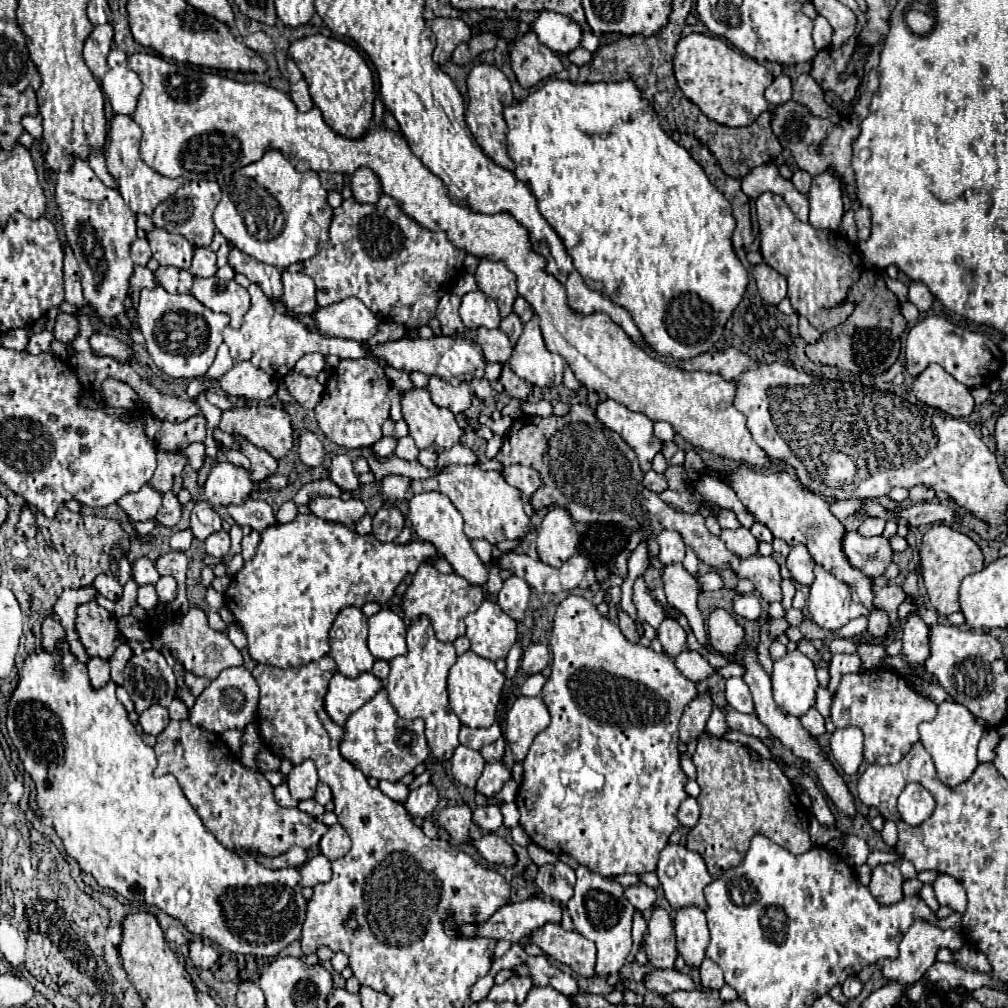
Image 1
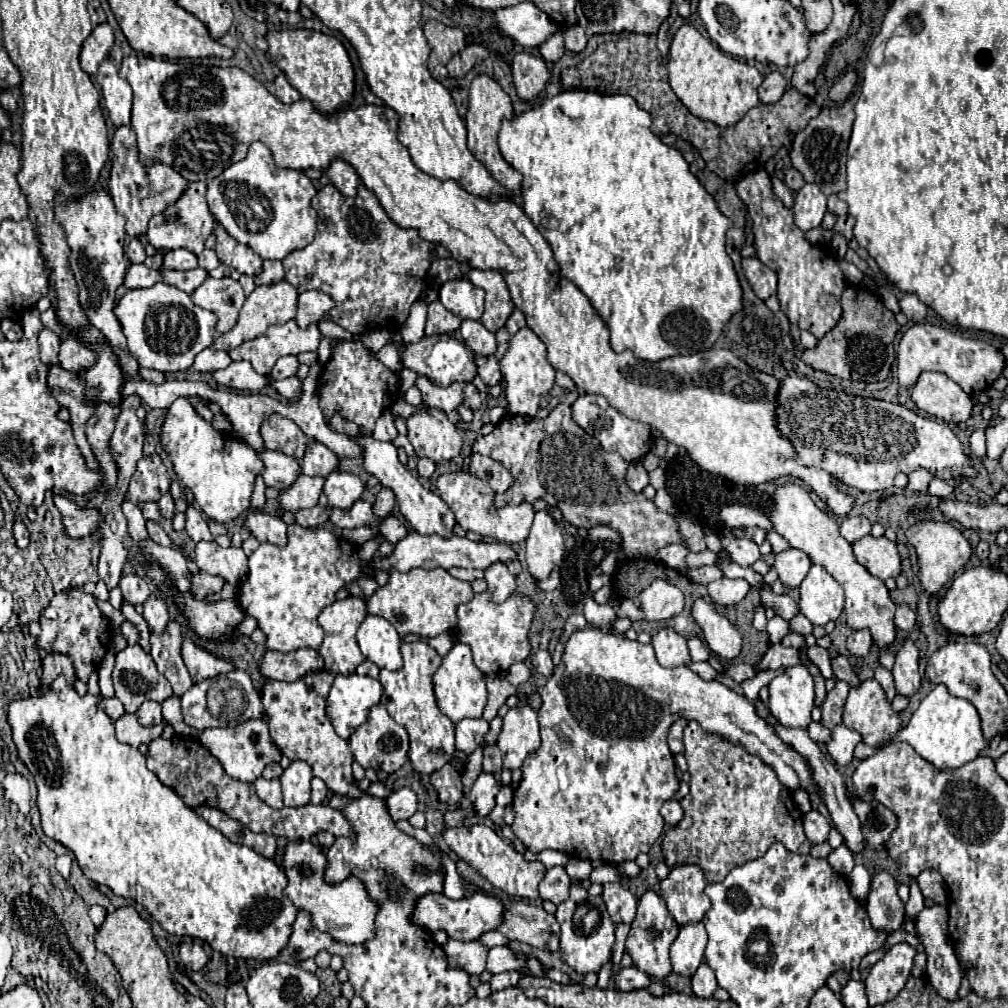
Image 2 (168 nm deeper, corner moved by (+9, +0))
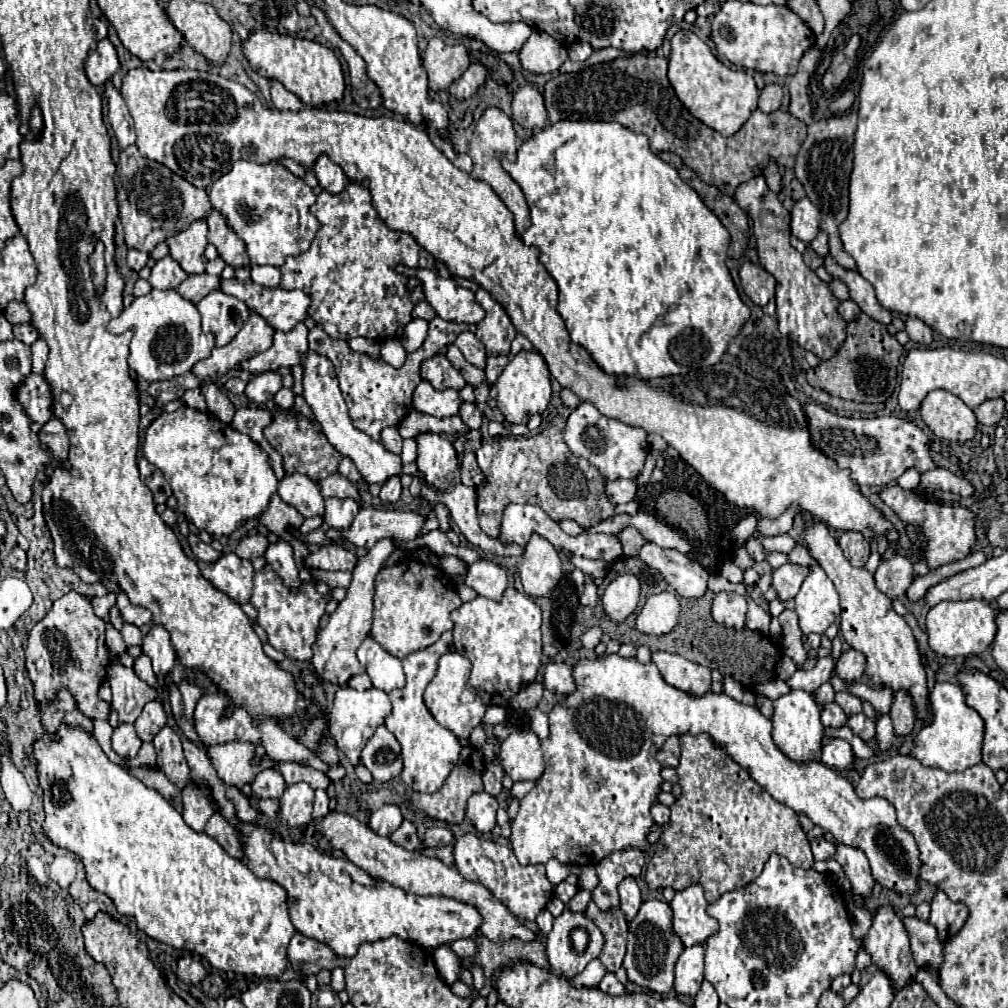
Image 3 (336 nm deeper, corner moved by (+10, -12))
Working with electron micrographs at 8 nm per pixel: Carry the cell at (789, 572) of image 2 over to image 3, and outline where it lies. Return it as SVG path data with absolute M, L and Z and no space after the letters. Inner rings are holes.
M784 564L778 570L774 570L772 586L778 592L778 598L780 600L792 600L808 572L810 570L806 566L798 566L798 564Z

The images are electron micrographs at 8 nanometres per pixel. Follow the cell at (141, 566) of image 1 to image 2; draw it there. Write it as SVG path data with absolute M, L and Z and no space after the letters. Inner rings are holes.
M125 574L119 582L119 588L123 592L123 598L127 602L131 602L133 606L143 604L147 600L147 596L151 594L151 586L149 586L147 578L137 576L137 574Z

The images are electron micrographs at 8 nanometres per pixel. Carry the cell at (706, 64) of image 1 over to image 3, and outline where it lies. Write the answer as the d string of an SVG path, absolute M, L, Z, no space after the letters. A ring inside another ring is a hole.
M678 30L672 36L672 52L668 66L668 80L680 98L680 102L690 110L690 114L702 120L712 130L722 136L736 134L750 114L758 108L758 88L754 78L742 70L732 70L724 66L710 48L690 30Z

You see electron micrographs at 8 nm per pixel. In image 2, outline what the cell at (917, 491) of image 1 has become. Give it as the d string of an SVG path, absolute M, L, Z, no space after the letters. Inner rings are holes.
M919 468L919 470L915 470L915 472L909 474L907 490L909 490L909 492L921 492L921 494L925 494L925 492L927 492L927 486L929 486L931 480L933 480L933 476L931 476L927 470Z

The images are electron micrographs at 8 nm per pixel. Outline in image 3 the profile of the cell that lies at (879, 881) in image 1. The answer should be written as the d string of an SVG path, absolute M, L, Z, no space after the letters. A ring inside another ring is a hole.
M882 906L878 910L878 914L874 916L874 924L868 930L868 934L864 936L864 948L872 956L872 964L880 972L886 972L886 976L890 976L890 980L894 980L894 992L898 992L906 984L914 982L918 966L914 964L914 958L912 958L912 952L910 952L908 934L906 934L902 920L894 914L894 910L890 906Z

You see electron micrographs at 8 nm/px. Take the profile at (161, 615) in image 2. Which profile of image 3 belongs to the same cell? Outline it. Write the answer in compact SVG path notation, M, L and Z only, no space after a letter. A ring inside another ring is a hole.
M152 626L152 630L146 634L142 650L146 656L150 656L154 672L158 676L168 676L176 662L176 652L170 642L170 634L162 626Z

